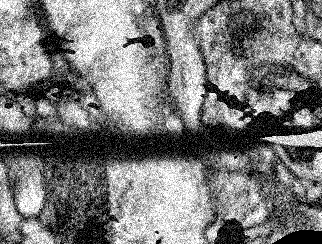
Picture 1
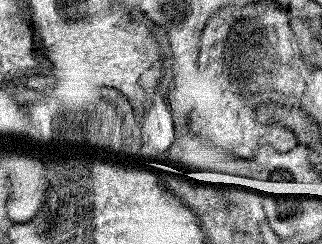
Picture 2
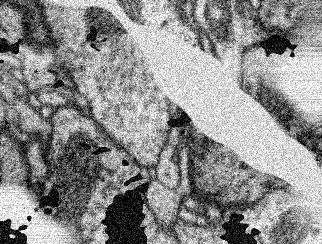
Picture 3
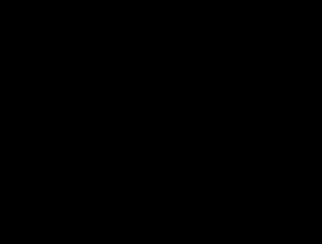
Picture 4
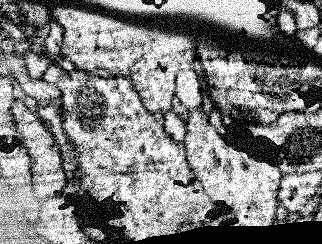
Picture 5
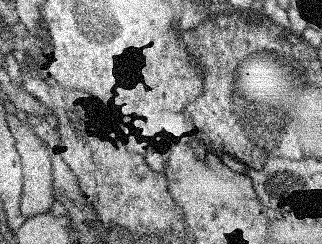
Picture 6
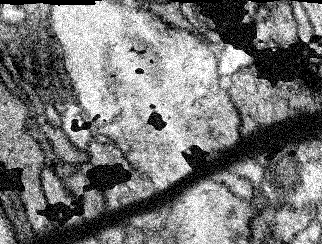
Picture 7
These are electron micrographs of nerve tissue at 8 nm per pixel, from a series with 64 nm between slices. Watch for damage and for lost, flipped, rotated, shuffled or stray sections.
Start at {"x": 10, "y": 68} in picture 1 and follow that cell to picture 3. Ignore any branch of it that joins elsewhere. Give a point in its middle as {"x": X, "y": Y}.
{"x": 3, "y": 26}

